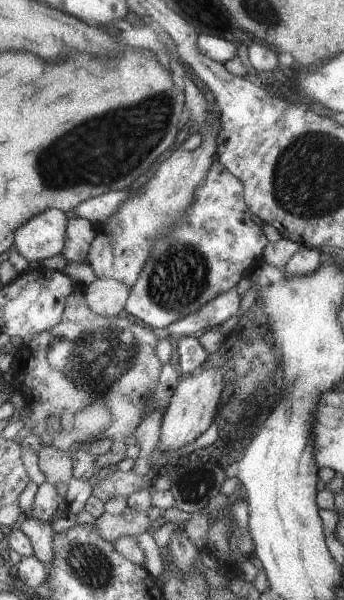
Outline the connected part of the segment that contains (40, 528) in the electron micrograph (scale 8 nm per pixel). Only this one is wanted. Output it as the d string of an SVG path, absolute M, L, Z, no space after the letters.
M22 514L17 526L31 540L33 556L45 564L48 574L50 574L53 571L53 536L55 533L51 523L35 519L28 514Z

